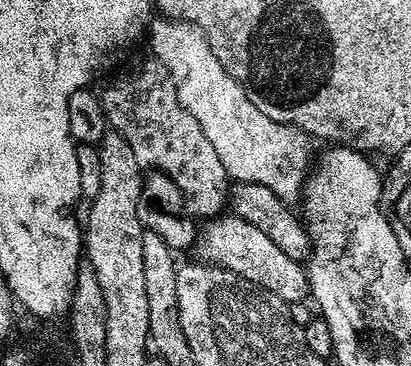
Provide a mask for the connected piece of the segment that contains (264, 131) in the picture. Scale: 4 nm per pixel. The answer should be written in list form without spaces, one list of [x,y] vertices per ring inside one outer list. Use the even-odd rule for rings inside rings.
[[[155,17],[149,24],[149,39],[150,35],[150,54],[162,61],[165,69],[169,69],[181,105],[195,118],[197,125],[205,129],[205,137],[209,137],[213,149],[217,149],[217,157],[221,157],[221,165],[225,165],[228,176],[241,183],[265,185],[265,189],[273,189],[273,193],[277,193],[277,197],[282,199],[298,200],[303,194],[303,185],[313,163],[311,147],[307,144],[308,136],[297,127],[290,127],[287,123],[278,123],[265,117],[265,113],[261,113],[257,105],[249,101],[247,91],[228,73],[225,65],[221,65],[221,61],[213,57],[209,41],[193,24]]]

